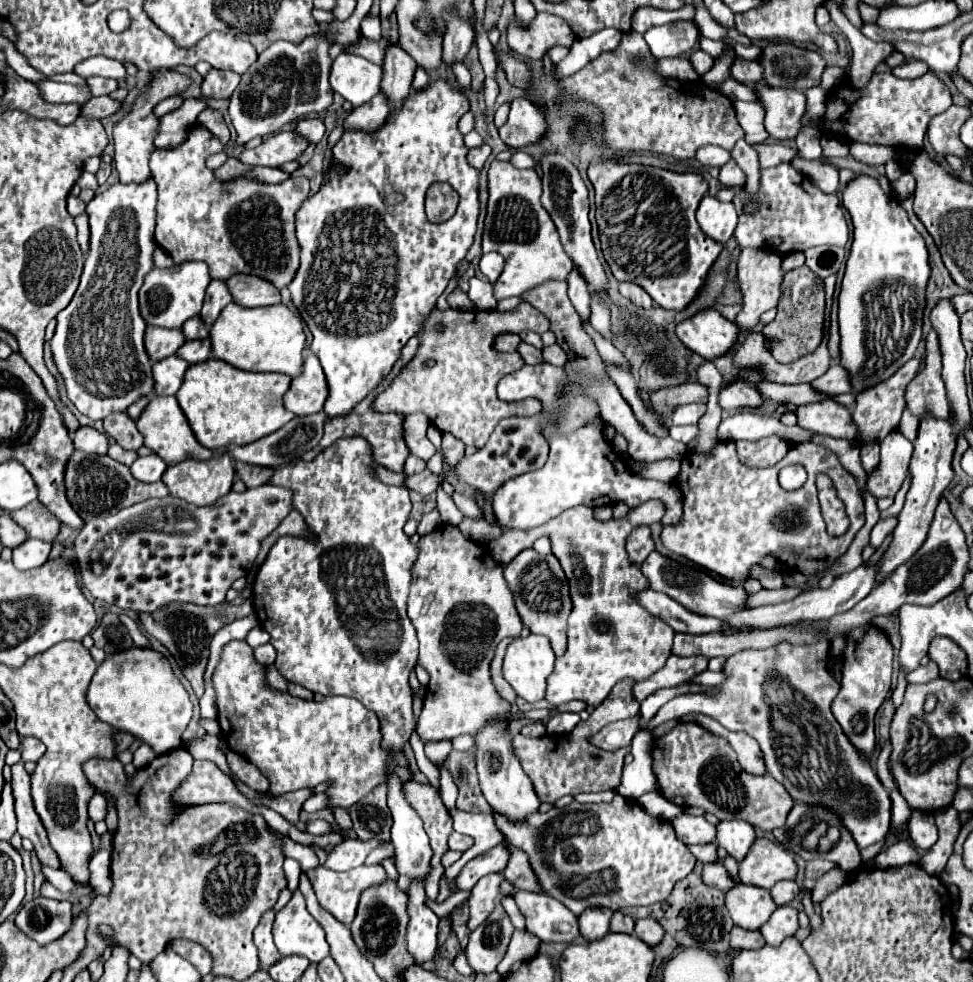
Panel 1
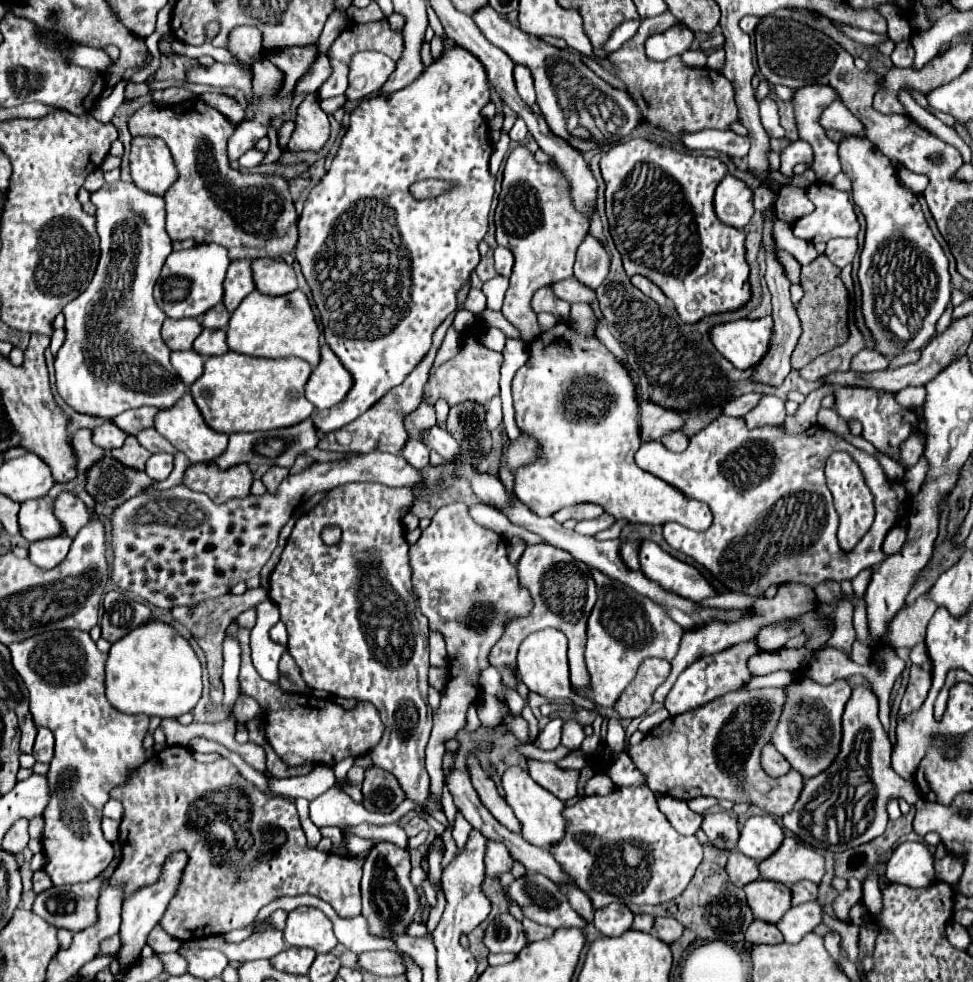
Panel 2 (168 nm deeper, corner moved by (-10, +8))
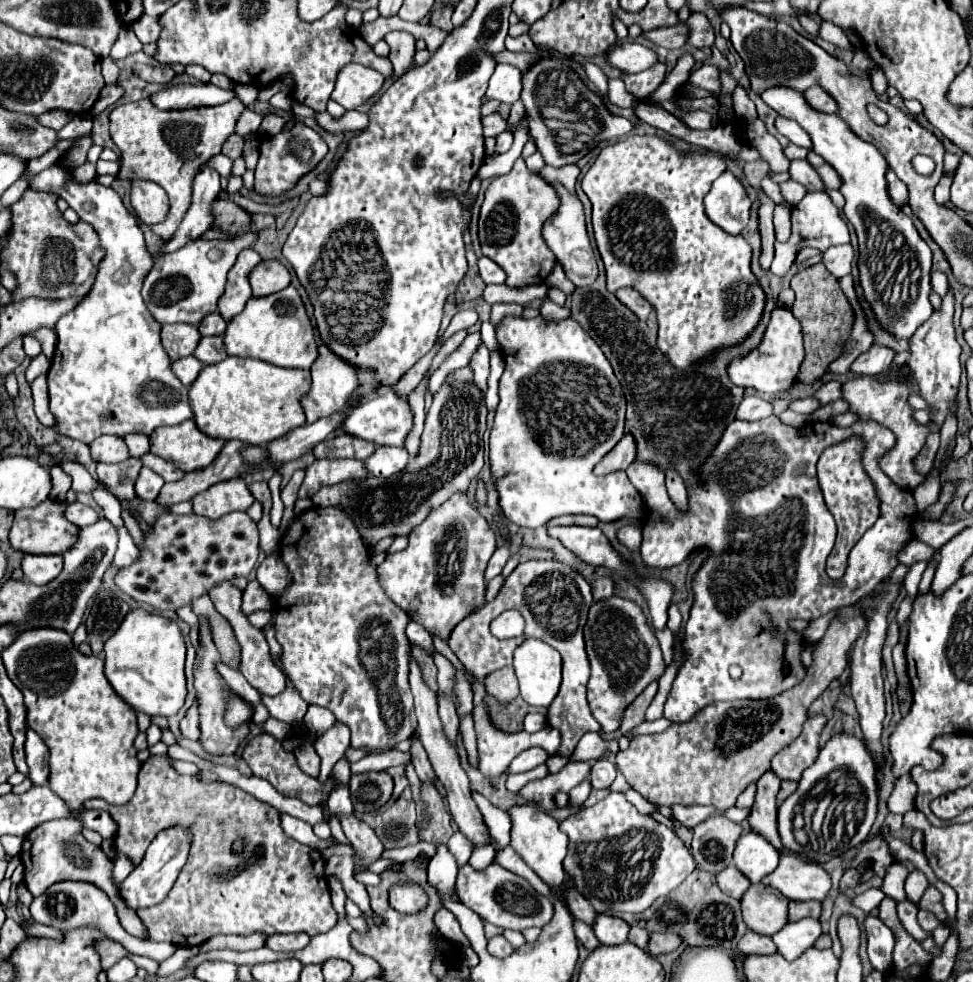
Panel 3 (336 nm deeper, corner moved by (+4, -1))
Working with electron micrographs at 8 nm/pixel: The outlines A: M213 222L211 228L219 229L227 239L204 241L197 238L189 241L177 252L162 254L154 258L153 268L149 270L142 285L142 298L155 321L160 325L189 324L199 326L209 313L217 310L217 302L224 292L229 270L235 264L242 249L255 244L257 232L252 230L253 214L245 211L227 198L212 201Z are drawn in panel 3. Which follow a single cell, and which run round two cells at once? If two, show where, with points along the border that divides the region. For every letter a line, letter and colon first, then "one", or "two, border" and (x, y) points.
A: two, border (253, 232), (238, 238), (226, 239)

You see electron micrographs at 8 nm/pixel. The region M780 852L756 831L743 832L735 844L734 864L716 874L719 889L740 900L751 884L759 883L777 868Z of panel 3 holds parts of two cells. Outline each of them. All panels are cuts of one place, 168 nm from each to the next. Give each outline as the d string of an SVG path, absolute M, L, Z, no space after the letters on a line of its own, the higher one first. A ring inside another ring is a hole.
M751 830L739 836L732 858L735 867L752 884L756 884L777 868L780 852L759 833Z
M735 864L727 866L726 869L716 874L716 882L723 893L738 900L743 897L745 891L747 891L752 884L751 881L735 867Z

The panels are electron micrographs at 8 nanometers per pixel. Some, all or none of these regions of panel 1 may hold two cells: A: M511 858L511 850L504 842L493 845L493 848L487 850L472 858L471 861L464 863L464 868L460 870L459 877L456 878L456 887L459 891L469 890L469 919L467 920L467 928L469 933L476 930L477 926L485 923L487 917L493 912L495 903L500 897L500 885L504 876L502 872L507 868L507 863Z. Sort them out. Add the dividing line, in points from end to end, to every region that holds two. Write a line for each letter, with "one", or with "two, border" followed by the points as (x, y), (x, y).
A: two, border (501, 873), (495, 872), (484, 875), (469, 890)

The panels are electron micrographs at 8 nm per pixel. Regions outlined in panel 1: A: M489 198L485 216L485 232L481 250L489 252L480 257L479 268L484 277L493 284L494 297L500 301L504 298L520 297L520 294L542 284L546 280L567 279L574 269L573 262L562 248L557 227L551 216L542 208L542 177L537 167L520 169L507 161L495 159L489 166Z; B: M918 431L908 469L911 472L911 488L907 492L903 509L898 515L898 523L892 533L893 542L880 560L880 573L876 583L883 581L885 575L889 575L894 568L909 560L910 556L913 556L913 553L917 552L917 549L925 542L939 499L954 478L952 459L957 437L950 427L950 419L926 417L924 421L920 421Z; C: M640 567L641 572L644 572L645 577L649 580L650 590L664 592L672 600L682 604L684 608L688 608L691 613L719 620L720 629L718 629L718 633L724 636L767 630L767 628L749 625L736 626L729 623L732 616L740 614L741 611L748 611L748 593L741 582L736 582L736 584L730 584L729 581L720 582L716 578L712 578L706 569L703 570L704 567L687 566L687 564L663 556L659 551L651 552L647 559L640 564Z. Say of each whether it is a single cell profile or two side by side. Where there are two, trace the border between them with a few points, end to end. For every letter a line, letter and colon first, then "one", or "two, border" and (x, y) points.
A: two, border (489, 252), (496, 251), (504, 259), (502, 272), (493, 284)
B: one
C: one

